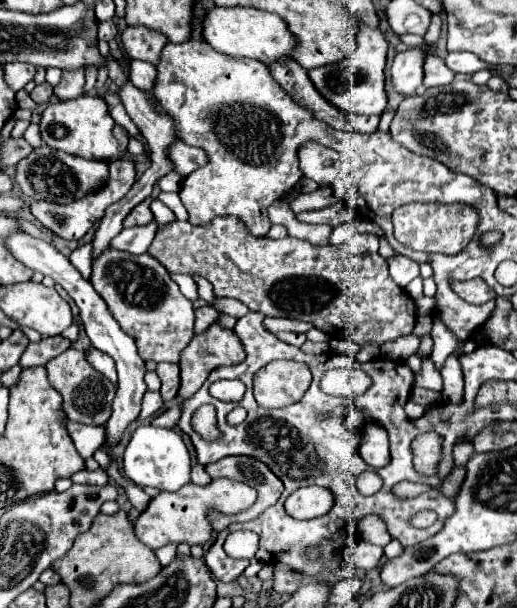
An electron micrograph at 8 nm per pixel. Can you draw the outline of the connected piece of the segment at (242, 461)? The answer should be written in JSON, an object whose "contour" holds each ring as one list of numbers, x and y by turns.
{"contour":[[226,456,226,458,222,458,222,460,216,460,216,462,212,462,212,464,206,464,206,472,210,474,212,480,222,478,222,476,224,476,224,478,234,478,234,480,246,482,246,484,250,484,252,488,258,490,258,500,247,510,240,512,240,514,226,516,226,514,222,514,222,512,208,512,208,520,212,522,212,530,214,530,214,532,224,530,224,528,226,528,228,524,232,524,232,522,243,523,252,520,254,516,264,512,268,506,276,504,276,500,280,498,280,494,282,494,282,490,284,490,284,484,280,482,280,478,276,478,276,476,272,474,272,470,270,470,264,462,260,462,260,460,256,460,256,458,248,458,248,456]]}

